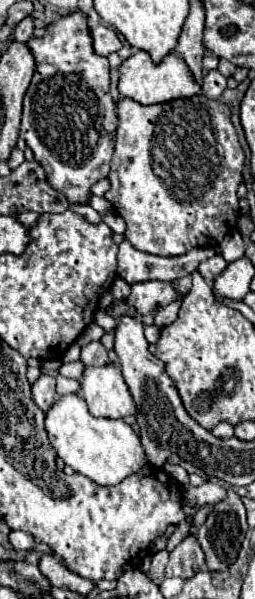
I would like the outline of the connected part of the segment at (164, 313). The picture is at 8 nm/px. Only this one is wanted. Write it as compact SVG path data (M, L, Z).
M171 303L167 307L161 307L157 313L155 313L155 325L157 327L167 327L171 325L175 319L177 319L177 311L179 311L179 303Z

